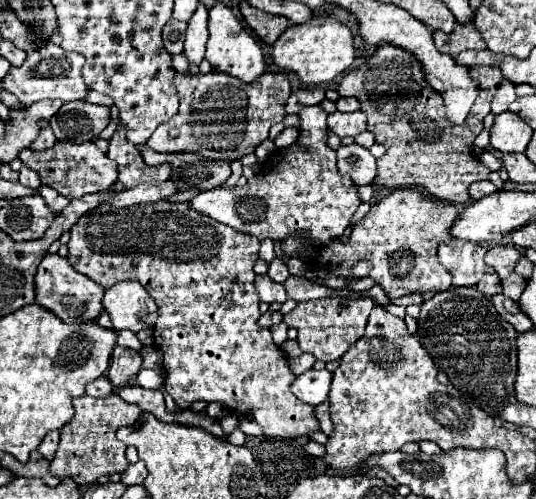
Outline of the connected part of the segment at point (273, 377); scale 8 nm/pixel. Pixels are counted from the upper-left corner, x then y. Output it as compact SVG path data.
M167 200L157 202L157 204L141 204L141 206L121 208L121 210L113 210L113 206L103 204L103 206L93 208L89 214L85 214L69 232L71 232L71 240L67 244L69 246L67 260L77 272L89 276L93 282L101 284L103 288L109 288L115 282L123 282L123 280L137 280L137 282L143 284L143 288L155 300L157 320L155 320L155 326L153 326L153 334L155 334L155 346L163 352L163 368L165 368L165 382L163 384L165 384L165 390L173 396L175 406L179 410L187 410L197 400L219 402L219 404L231 408L231 412L239 418L257 420L263 426L265 436L269 436L269 438L293 438L293 436L303 436L303 434L307 436L307 434L319 430L317 418L313 414L313 406L299 402L297 398L293 398L293 394L289 390L295 374L289 370L285 354L279 350L279 346L275 346L271 334L267 334L267 330L257 324L257 320L261 316L259 314L259 296L257 296L257 290L255 290L255 272L253 272L253 266L259 258L259 244L261 244L261 242L257 242L257 238L249 238L249 234L241 234L241 232L237 232L229 226L221 226L221 224L213 222L211 218L205 218L203 214L189 210L189 204L185 204L185 202L173 204L173 202L167 202Z

